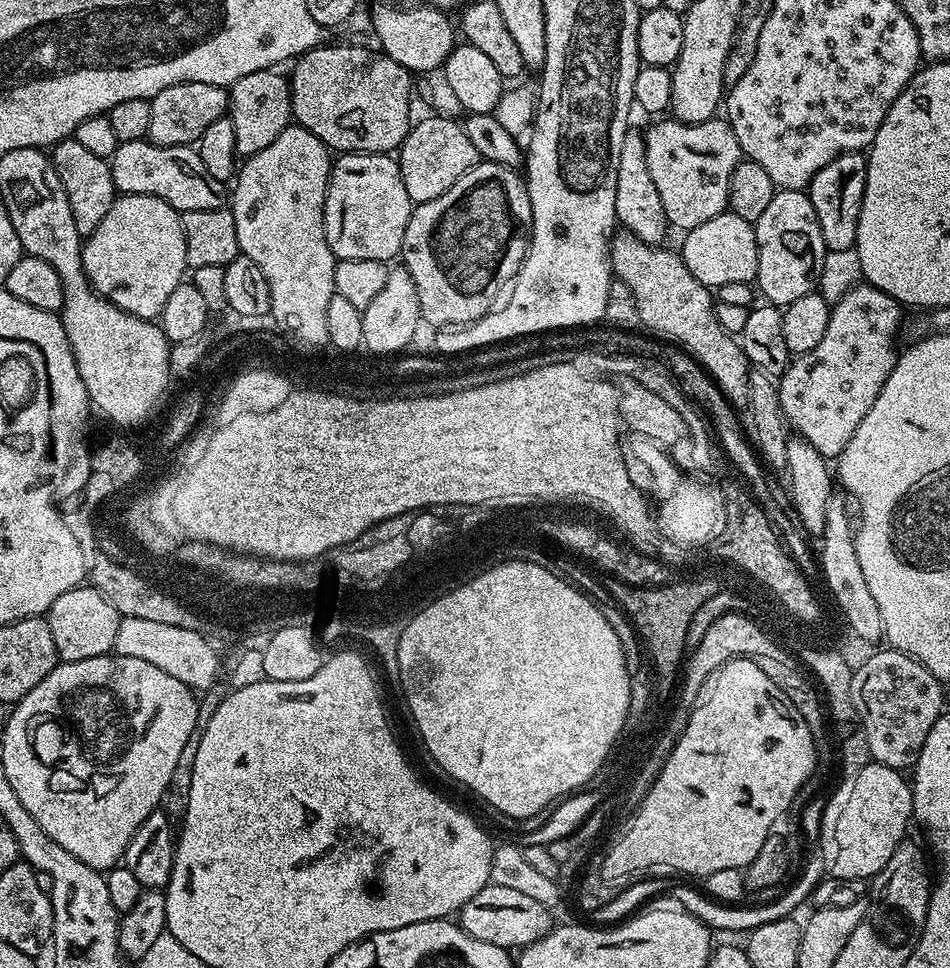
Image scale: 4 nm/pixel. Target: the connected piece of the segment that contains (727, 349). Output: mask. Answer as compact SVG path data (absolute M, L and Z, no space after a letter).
M620 230L610 241L610 259L615 279L627 286L641 322L649 328L645 329L653 337L693 356L734 406L747 405L750 365L746 354L739 339L718 322L713 293L686 270L683 255L671 252L668 246L647 244L633 232Z

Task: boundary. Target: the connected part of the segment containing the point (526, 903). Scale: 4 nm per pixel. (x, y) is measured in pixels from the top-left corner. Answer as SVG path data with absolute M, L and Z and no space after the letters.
M490 882L485 888L478 890L478 894L474 894L474 898L470 898L470 902L462 905L458 913L458 923L466 930L466 934L470 934L474 938L482 938L482 942L494 942L494 946L519 950L538 942L538 938L551 932L554 927L554 916L546 912L546 906L542 906L542 902L537 902L534 898L521 894L518 890L509 890L506 886L498 886Z

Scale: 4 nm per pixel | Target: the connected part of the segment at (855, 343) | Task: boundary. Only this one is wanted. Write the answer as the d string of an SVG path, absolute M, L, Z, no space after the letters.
M859 282L848 292L842 294L836 303L831 305L830 322L826 322L826 334L814 350L799 353L789 363L783 376L779 377L780 405L782 415L788 421L788 427L799 439L810 442L818 454L825 458L838 458L844 453L845 446L854 438L858 422L866 418L866 410L874 406L874 398L882 394L886 378L894 370L898 359L896 335L900 332L900 312L902 306L890 294L878 290L873 284Z

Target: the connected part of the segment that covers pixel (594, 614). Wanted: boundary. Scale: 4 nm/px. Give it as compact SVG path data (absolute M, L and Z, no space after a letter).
M505 560L497 562L489 567L485 567L479 575L475 575L467 583L453 587L451 591L445 591L443 595L437 596L431 603L426 603L416 615L410 620L401 635L401 641L398 642L398 670L400 671L399 687L404 688L404 700L408 703L408 712L412 715L412 720L416 723L416 728L420 731L420 740L424 743L426 751L432 755L432 760L448 776L453 776L460 784L465 784L476 796L481 796L492 808L497 808L504 816L513 816L516 820L524 820L527 816L536 816L543 810L547 804L555 805L561 798L575 793L588 783L593 771L593 767L601 761L604 751L608 749L608 732L616 733L618 727L618 718L624 716L624 703L626 702L626 682L624 681L624 670L618 662L618 645L616 645L616 636L610 635L610 629L606 627L606 618L604 613L600 612L599 606L593 602L580 588L573 586L569 581L561 579L542 565L536 565L533 561L524 560Z

